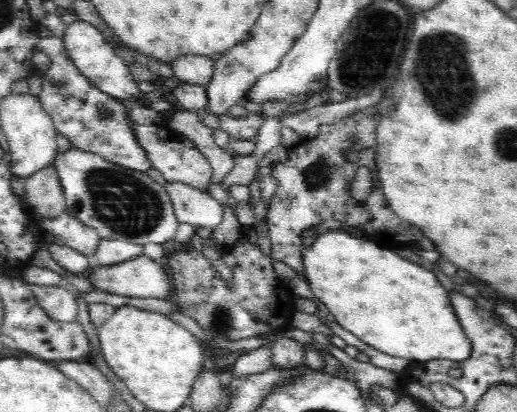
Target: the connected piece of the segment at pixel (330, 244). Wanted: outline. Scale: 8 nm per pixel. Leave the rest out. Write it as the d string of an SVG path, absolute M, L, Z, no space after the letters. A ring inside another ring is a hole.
M328 230L322 235L317 236L314 243L303 251L303 264L303 273L305 273L305 279L314 294L314 300L320 302L320 304L324 304L325 307L328 307L328 312L336 317L336 321L340 323L340 325L336 325L336 328L341 327L348 332L352 332L357 338L364 341L364 343L372 345L372 347L376 347L376 349L383 351L384 353L388 353L395 357L404 357L415 363L428 362L437 359L460 362L471 357L472 342L465 334L465 331L462 330L460 323L458 323L458 319L456 319L456 315L454 315L454 309L452 309L452 305L450 305L448 291L438 283L438 279L434 277L434 273L430 273L430 271L426 271L426 269L422 269L422 267L418 267L416 263L406 261L406 259L398 257L396 253L392 253L392 251L388 251L388 249L382 249L382 247L378 247L378 245L374 245L372 242L368 243L368 241L364 241L361 238L354 238L342 230Z

